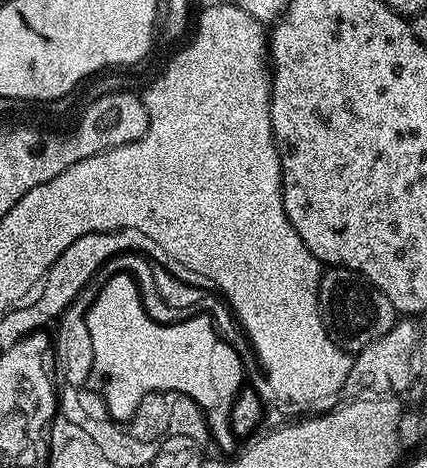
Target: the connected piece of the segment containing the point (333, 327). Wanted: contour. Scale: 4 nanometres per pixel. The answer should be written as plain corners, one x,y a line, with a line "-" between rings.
330,267
325,270
318,284
318,310
328,335
339,347
351,355
358,353
368,343
388,335
396,320
396,310
377,287
352,269

